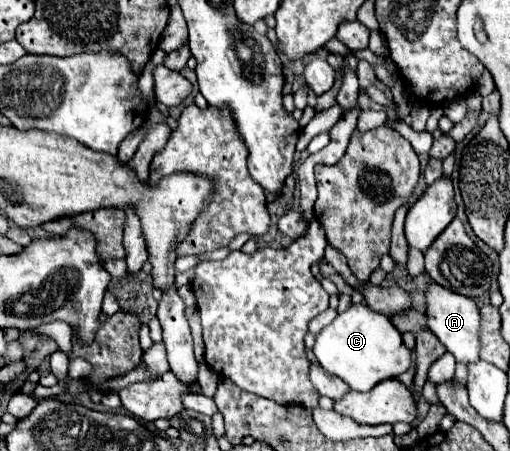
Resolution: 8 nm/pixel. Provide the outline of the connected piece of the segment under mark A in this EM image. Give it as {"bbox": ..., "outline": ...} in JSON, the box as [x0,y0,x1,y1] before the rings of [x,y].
{"bbox":[427,283,481,365],"outline":[[[435,283],[429,285],[429,289],[427,289],[427,325],[437,335],[437,339],[445,345],[445,349],[455,357],[457,363],[471,365],[481,359],[479,357],[481,313],[479,313],[479,307],[475,305],[473,299],[453,293],[449,289],[441,289]]]}

